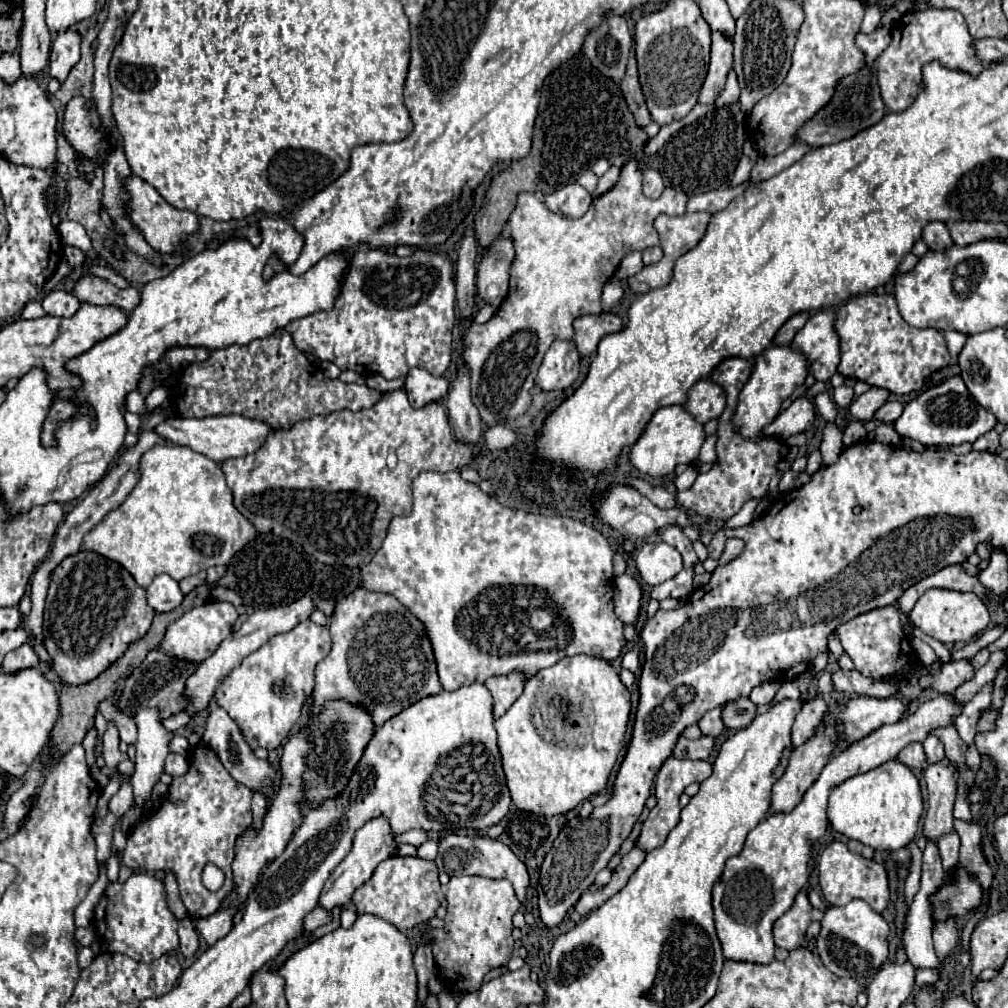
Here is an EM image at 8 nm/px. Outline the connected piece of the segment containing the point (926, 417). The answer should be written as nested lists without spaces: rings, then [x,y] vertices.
[[[959,375],[943,379],[939,385],[929,387],[927,391],[919,393],[913,401],[903,407],[901,417],[893,423],[895,431],[901,437],[917,439],[923,445],[947,445],[955,447],[961,443],[973,443],[987,431],[995,427],[997,419],[985,411],[967,391],[963,379]]]

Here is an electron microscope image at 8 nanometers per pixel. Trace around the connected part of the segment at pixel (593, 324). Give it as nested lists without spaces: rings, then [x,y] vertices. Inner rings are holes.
[[[603,313],[603,315],[587,315],[575,319],[575,345],[581,357],[589,357],[597,351],[597,343],[609,335],[623,329],[623,321],[619,315]]]

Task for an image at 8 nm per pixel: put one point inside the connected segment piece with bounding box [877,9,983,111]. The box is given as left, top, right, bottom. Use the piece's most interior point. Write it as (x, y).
(941, 34)

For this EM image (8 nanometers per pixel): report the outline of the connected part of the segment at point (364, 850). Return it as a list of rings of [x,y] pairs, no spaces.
[[[371,819],[369,823],[365,823],[353,837],[353,849],[349,851],[349,855],[337,865],[337,869],[331,873],[329,881],[323,887],[323,893],[319,897],[319,905],[325,909],[333,909],[337,905],[347,905],[353,897],[353,891],[357,887],[361,887],[371,873],[375,871],[375,867],[385,861],[387,857],[391,857],[391,851],[395,851],[393,845],[393,835],[389,833],[389,823],[385,819]]]

